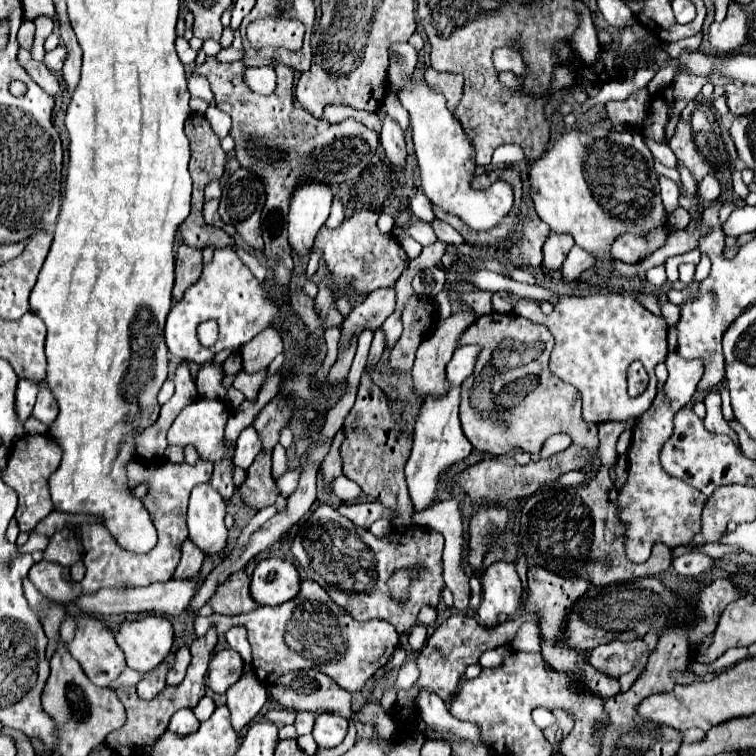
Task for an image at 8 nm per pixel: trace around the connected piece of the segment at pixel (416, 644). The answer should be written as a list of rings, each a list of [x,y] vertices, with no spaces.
[[[416,624],[411,629],[408,636],[408,643],[411,650],[413,652],[421,650],[426,640],[427,640],[426,629],[422,629],[422,624]]]

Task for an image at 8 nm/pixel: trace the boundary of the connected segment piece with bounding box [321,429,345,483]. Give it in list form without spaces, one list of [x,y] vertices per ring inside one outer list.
[[[341,429],[341,431],[335,435],[335,439],[333,439],[333,445],[331,445],[331,451],[329,451],[327,459],[325,459],[323,465],[321,465],[325,483],[333,483],[333,479],[341,475],[341,455],[339,455],[339,449],[341,449],[343,439],[345,439],[345,433],[343,433],[343,429]]]

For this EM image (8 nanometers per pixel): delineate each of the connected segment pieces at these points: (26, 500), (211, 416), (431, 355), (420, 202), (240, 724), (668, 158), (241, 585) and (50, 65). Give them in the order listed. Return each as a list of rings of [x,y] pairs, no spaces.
[[[25,435],[17,439],[17,443],[13,445],[13,453],[9,455],[9,465],[1,475],[1,479],[9,487],[13,487],[19,495],[19,507],[15,519],[19,523],[21,533],[31,533],[37,527],[37,523],[55,509],[49,495],[49,477],[59,467],[61,455],[63,451],[59,449],[59,445],[55,445],[55,441],[49,435]]]
[[[197,397],[191,405],[187,405],[177,415],[173,425],[169,427],[167,441],[169,441],[169,445],[179,445],[179,447],[193,445],[201,459],[207,459],[207,461],[213,461],[213,463],[223,461],[225,457],[233,459],[235,443],[225,441],[225,423],[227,423],[227,419],[229,419],[229,405],[225,401],[211,401],[207,397]]]
[[[469,309],[457,311],[447,319],[441,319],[439,325],[435,327],[435,333],[431,333],[431,337],[427,337],[427,341],[423,341],[423,345],[419,345],[417,349],[417,357],[415,357],[415,365],[413,365],[413,391],[415,395],[423,401],[425,397],[441,397],[449,391],[449,383],[445,379],[445,365],[449,363],[449,359],[453,357],[453,351],[457,347],[457,339],[459,335],[475,321],[475,313]]]
[[[421,191],[415,193],[413,199],[409,199],[409,209],[411,209],[413,215],[417,215],[417,217],[423,219],[423,221],[433,221],[433,219],[435,219],[433,209],[431,209],[431,203],[429,203],[429,199],[425,197],[425,193],[421,193]]]
[[[241,677],[226,691],[227,707],[231,711],[231,725],[239,733],[253,719],[267,701],[267,689],[257,677]]]
[[[649,141],[649,149],[651,149],[653,157],[655,157],[657,161],[661,161],[663,165],[667,165],[667,167],[675,167],[675,165],[677,165],[675,155],[669,151],[669,145],[659,145],[659,143],[655,143],[655,141]]]
[[[245,569],[229,575],[215,591],[215,595],[207,601],[213,613],[219,615],[239,615],[249,609],[257,609],[257,603],[249,595],[249,577]]]
[[[59,45],[53,51],[45,53],[43,63],[45,63],[45,67],[49,71],[59,71],[63,67],[63,63],[65,63],[65,57],[67,57],[67,49],[63,49],[63,45]]]

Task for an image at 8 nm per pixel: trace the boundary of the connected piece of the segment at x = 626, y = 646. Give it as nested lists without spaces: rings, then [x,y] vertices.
[[[611,641],[607,645],[599,645],[593,649],[595,653],[591,653],[591,665],[595,665],[595,669],[603,669],[603,673],[611,675],[611,677],[621,677],[623,673],[631,671],[637,657],[645,651],[645,643],[639,641]]]

